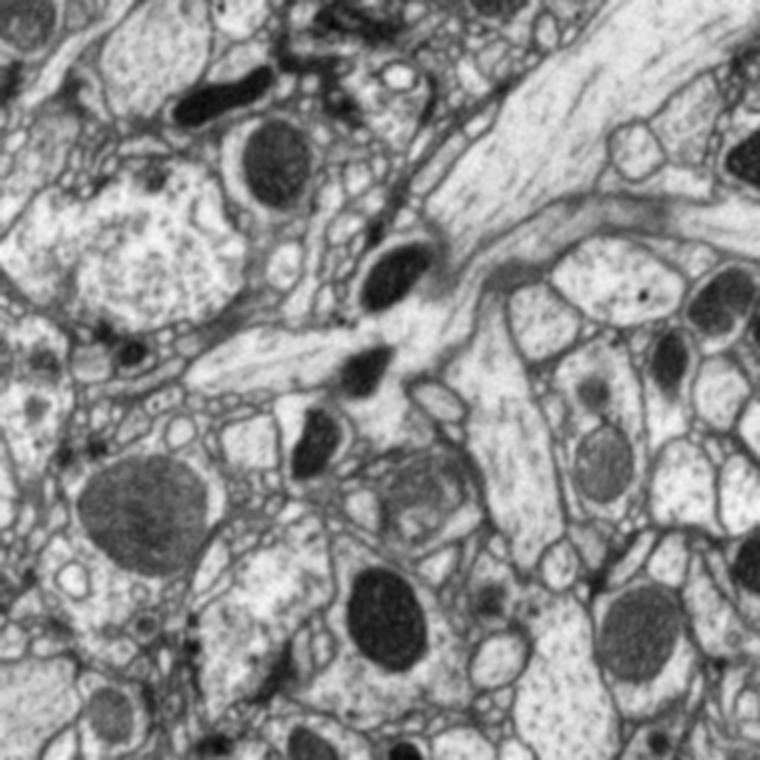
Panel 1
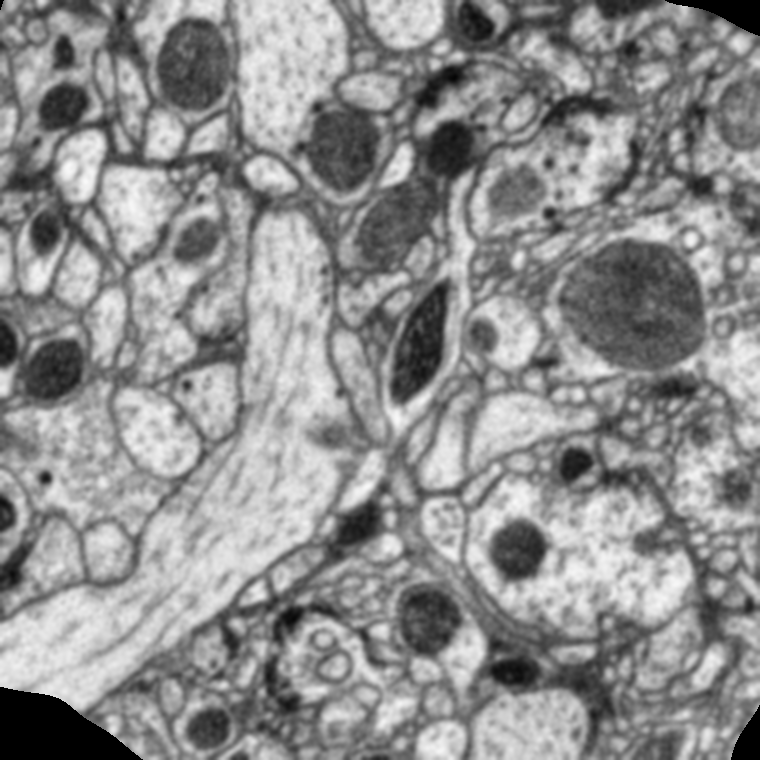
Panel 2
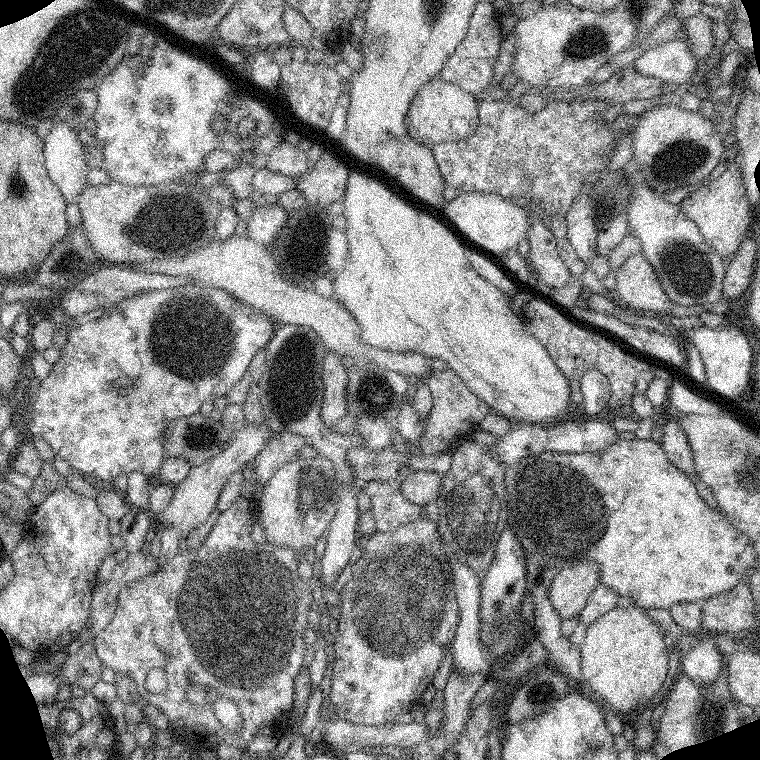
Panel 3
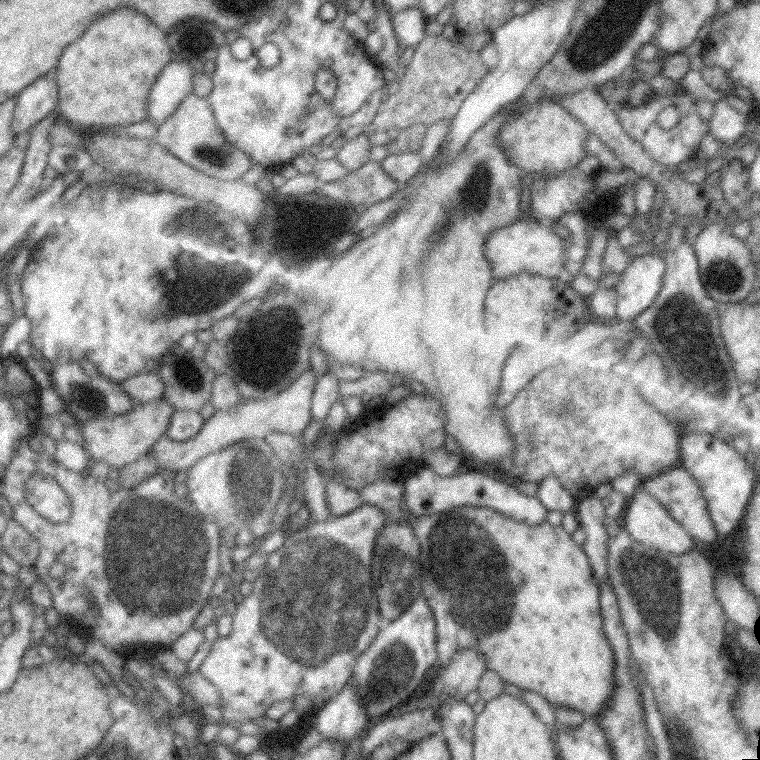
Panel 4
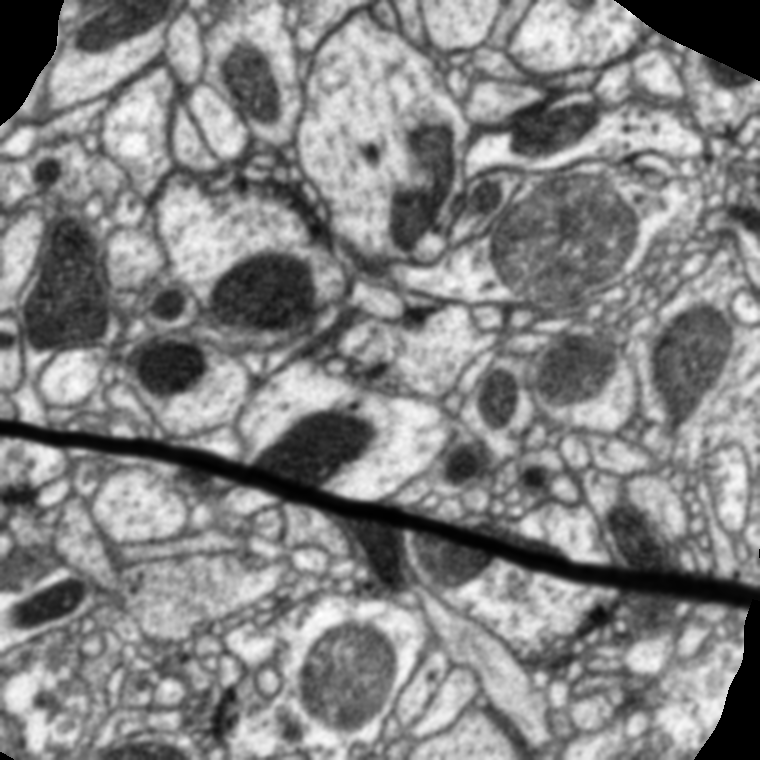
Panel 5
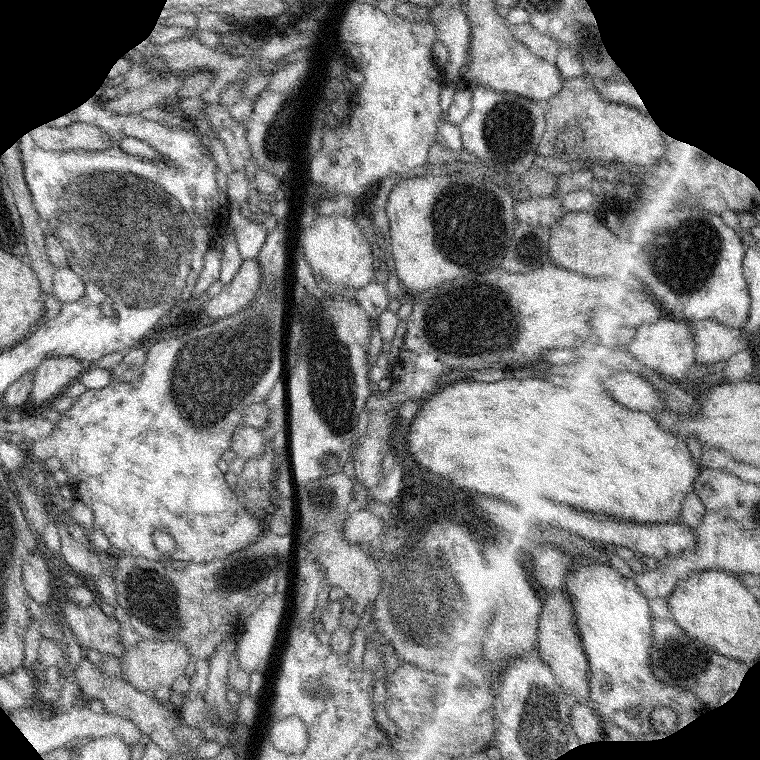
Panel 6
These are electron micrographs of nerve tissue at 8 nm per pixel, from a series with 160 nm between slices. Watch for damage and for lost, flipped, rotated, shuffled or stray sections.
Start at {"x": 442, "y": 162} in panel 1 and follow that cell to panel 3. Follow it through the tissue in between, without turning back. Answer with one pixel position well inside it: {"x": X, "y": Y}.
{"x": 321, "y": 187}

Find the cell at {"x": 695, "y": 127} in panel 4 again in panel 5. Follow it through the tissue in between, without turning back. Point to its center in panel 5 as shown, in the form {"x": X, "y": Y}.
{"x": 19, "y": 455}

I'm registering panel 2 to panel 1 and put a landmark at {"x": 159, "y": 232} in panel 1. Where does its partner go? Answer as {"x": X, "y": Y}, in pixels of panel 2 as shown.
{"x": 549, "y": 573}

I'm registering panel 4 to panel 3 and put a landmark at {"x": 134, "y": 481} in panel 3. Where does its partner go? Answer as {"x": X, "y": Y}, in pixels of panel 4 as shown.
{"x": 92, "y": 376}

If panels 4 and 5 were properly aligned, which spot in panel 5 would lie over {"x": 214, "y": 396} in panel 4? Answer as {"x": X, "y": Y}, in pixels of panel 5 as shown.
{"x": 529, "y": 457}

